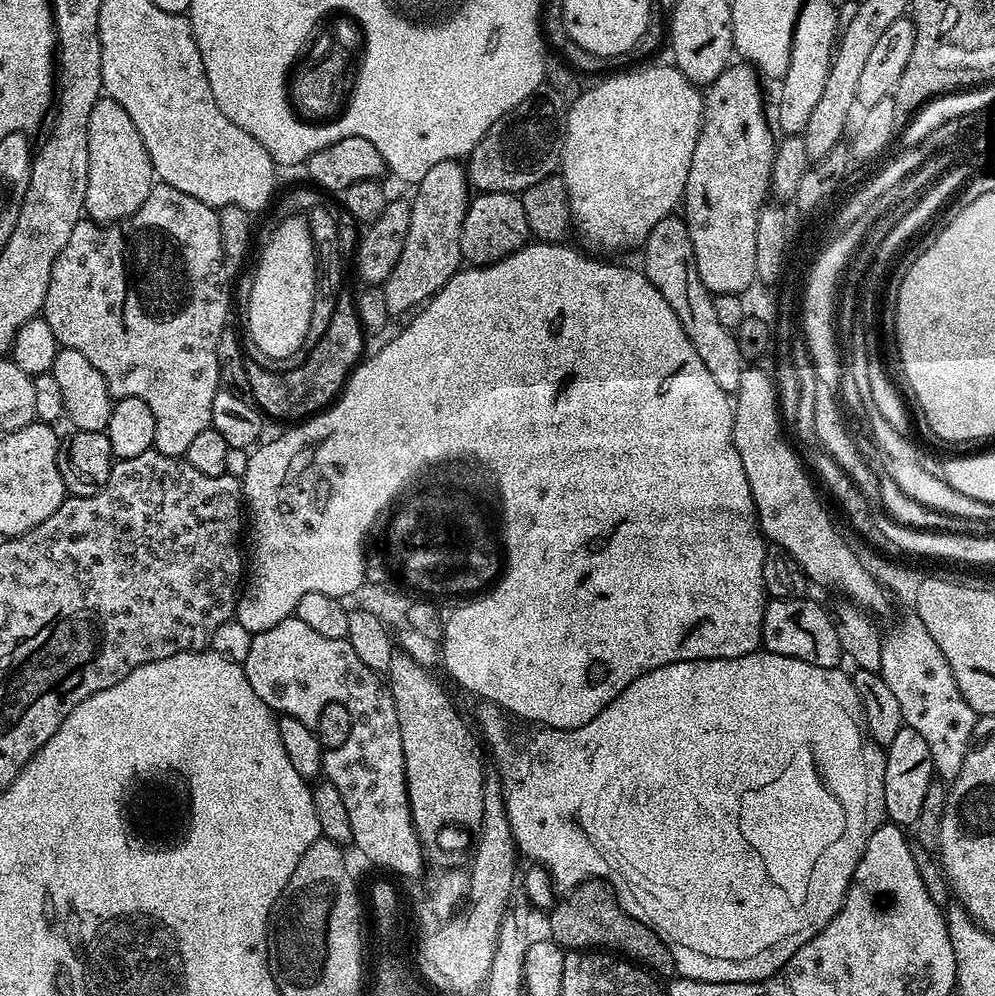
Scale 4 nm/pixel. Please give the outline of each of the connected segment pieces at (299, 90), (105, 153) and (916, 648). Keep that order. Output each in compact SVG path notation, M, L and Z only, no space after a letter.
M298 46L298 50L294 52L294 58L290 60L290 68L288 68L288 98L292 102L292 110L298 118L298 122L303 124L344 124L348 117L348 112L352 110L352 94L354 94L354 86L358 82L358 66L360 66L360 56L362 54L342 54L340 50L368 50L368 48L338 48L334 46L332 52L324 52L324 46L320 46L320 50L312 52L312 50L304 50L302 46Z
M101 98L90 110L88 127L88 149L90 150L90 175L86 178L86 202L84 211L87 219L105 226L119 224L135 214L138 206L146 202L154 187L154 173L146 142L138 134L138 126L118 106L118 102Z
M908 614L882 637L879 674L894 693L903 723L918 730L926 746L930 746L935 775L951 782L962 770L962 762L974 743L978 714L962 698L962 690L954 682L954 670L950 670L950 662L946 662L946 654L942 654L938 642L922 626L922 618Z

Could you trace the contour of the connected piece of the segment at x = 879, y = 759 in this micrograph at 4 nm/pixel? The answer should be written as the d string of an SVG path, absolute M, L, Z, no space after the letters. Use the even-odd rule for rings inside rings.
M757 650L757 651L754 651L754 652L751 652L751 653L750 653L750 654L746 654L746 655L745 655L745 656L739 656L739 657L738 657L738 658L726 658L726 659L725 659L725 660L679 660L679 661L678 661L678 662L674 662L674 663L673 663L673 664L667 664L667 665L666 665L666 666L658 666L658 670L650 670L650 671L649 671L649 672L647 672L647 673L646 673L646 674L642 674L642 675L641 675L641 676L640 676L640 677L639 677L639 678L638 678L638 679L636 679L636 680L635 680L635 681L634 681L634 682L630 682L630 686L626 686L626 690L622 690L622 694L621 694L621 695L620 695L620 696L619 696L619 697L618 697L618 698L614 698L614 702L610 702L610 703L609 703L609 704L608 704L608 705L607 705L607 706L606 706L606 707L605 707L605 708L604 708L604 709L602 709L602 711L600 711L600 712L599 712L599 713L598 713L598 715L597 715L597 716L595 716L595 717L594 717L594 718L590 718L590 722L586 722L586 726L578 726L578 727L577 727L577 728L545 728L545 727L541 727L541 728L540 728L540 729L539 729L539 730L532 730L532 731L536 731L536 732L532 732L532 733L530 733L530 734L529 734L529 736L519 736L519 734L518 734L518 733L516 733L516 732L515 732L515 730L514 730L514 729L512 729L512 728L511 728L511 726L510 726L510 725L508 725L508 723L510 723L510 722L509 722L509 719L508 719L508 718L507 718L507 717L506 717L506 716L505 716L505 713L504 713L504 712L503 712L503 711L502 711L502 709L500 709L500 707L498 707L498 706L497 706L497 705L496 705L496 704L490 704L490 703L487 703L487 702L480 702L480 703L477 703L477 705L478 705L478 706L477 706L477 708L476 708L476 720L477 720L477 722L478 722L478 723L480 723L480 732L481 732L481 733L480 733L480 732L479 732L479 735L480 735L480 736L481 736L481 737L482 737L482 740L483 740L483 736L482 736L482 735L484 735L484 740L485 740L485 741L484 741L484 740L483 740L483 743L484 743L484 744L485 744L485 745L486 745L486 748L487 748L487 744L486 744L486 743L488 743L488 748L489 748L489 750L490 750L490 751L492 751L492 756L493 756L493 758L494 758L494 759L496 759L496 765L494 765L494 768L495 768L495 771L496 771L496 772L497 772L497 773L498 773L498 775L499 775L499 776L548 776L548 784L544 784L544 780L500 780L500 781L501 781L501 782L502 782L502 786L503 786L503 787L504 787L504 801L505 801L505 802L506 802L506 814L507 814L507 815L508 815L508 817L509 817L509 818L510 818L510 826L511 826L511 827L512 827L512 834L513 834L513 836L514 836L514 838L515 838L515 839L516 839L516 846L517 846L517 849L518 849L518 852L519 852L519 855L520 855L520 856L521 856L521 857L524 857L524 856L529 856L529 858L530 858L530 859L529 859L529 861L532 861L532 862L535 862L535 863L538 863L538 864L542 864L542 865L544 865L544 867L545 867L545 868L547 868L547 869L548 869L548 872L549 872L549 874L551 874L551 875L552 875L552 881L553 881L553 882L555 882L555 884L556 884L556 886L557 886L557 889L560 889L560 890L571 890L571 889L573 889L573 888L575 888L575 887L576 887L576 885L577 885L577 884L580 884L580 883L581 883L581 882L583 882L583 881L584 881L584 880L590 880L590 879L593 879L593 878L595 878L595 879L598 879L598 880L607 880L607 881L608 881L608 883L609 883L609 884L611 884L611 885L612 885L612 891L613 891L613 892L615 892L615 893L616 893L616 897L618 897L618 898L619 898L619 900L620 900L620 904L621 904L621 905L622 905L622 906L623 906L623 907L624 907L624 909L626 909L626 911L628 911L628 912L629 912L629 914L631 914L631 915L632 915L632 916L635 916L635 917L637 917L637 918L639 918L639 920L640 920L640 921L641 921L641 922L643 922L643 924L647 924L647 925L648 925L648 927L649 927L649 928L653 928L653 929L654 929L654 930L655 930L655 931L656 931L656 933L657 933L657 934L658 934L658 935L660 935L660 937L661 937L661 938L663 938L663 940L664 940L664 941L665 941L665 942L666 942L666 943L668 943L668 945L669 945L669 946L671 946L671 947L672 947L672 948L677 948L677 947L678 947L678 946L687 946L687 947L688 947L688 949L689 949L689 950L694 950L694 951L695 951L695 952L696 952L696 953L697 953L697 954L698 954L698 955L700 955L700 957L702 957L702 958L718 958L718 959L719 959L719 960L720 960L720 963L722 963L722 964L727 964L727 965L731 965L731 964L732 964L732 963L733 963L733 961L732 961L732 960L748 960L748 959L750 959L750 958L751 958L751 956L756 956L756 955L758 955L758 954L759 954L759 952L764 952L764 951L766 951L766 950L767 950L767 948L776 948L776 947L780 947L780 948L784 948L784 953L783 953L783 955L784 955L784 956L785 956L785 957L789 957L789 956L792 956L792 955L794 955L794 954L795 954L795 953L796 953L796 951L797 951L797 950L799 950L799 948L801 948L801 947L802 947L802 946L806 946L806 942L810 942L810 938L814 938L814 934L818 934L818 933L819 933L819 932L820 932L820 931L821 931L821 930L823 930L823 929L824 929L824 927L826 927L826 926L827 926L827 924L828 924L828 923L829 923L829 922L830 922L830 921L831 921L831 920L832 920L832 919L833 919L833 918L834 918L834 914L838 914L838 910L839 910L839 909L840 909L840 907L841 907L841 906L842 906L842 902L843 902L843 901L844 901L844 895L845 895L845 894L846 894L846 890L847 890L847 889L848 889L848 887L849 887L849 886L850 886L850 882L851 882L851 881L852 881L852 879L853 879L853 878L854 878L854 870L855 870L855 869L856 869L856 867L857 867L857 866L858 866L858 858L862 858L862 854L861 854L861 852L860 852L860 848L862 848L862 849L863 849L863 850L866 850L866 846L865 846L865 844L864 844L864 840L866 840L866 841L867 841L867 842L870 842L870 834L874 834L874 832L873 832L873 831L872 831L872 828L874 828L874 829L876 829L876 830L878 830L878 827L877 827L877 826L876 826L876 824L878 824L878 825L879 825L879 826L882 826L882 825L883 825L883 824L884 824L884 823L885 823L885 822L884 822L884 821L883 821L883 820L882 820L882 819L881 819L881 818L880 818L880 812L883 812L883 814L885 814L885 815L886 815L886 792L885 792L885 786L884 786L884 775L885 775L885 774L886 774L886 758L885 758L885 757L884 757L884 754L885 754L885 749L884 749L884 748L883 748L883 747L881 747L881 745L880 745L880 748L879 748L879 746L878 746L878 745L876 745L876 744L879 744L879 743L877 743L877 741L876 741L876 740L875 740L875 739L873 739L873 737L871 737L871 736L869 736L869 735L867 735L867 734L866 734L866 725L865 725L865 722L864 722L864 707L863 707L863 706L862 706L862 702L861 702L861 701L860 701L860 699L859 699L859 698L858 698L858 690L857 690L857 689L856 689L856 687L855 687L855 686L854 686L854 682L853 682L853 681L852 681L852 677L851 677L851 675L849 675L849 673L848 673L848 672L847 672L847 671L846 671L846 672L845 672L845 673L844 673L844 671L845 671L845 669L844 669L844 668L843 668L843 667L838 667L838 668L827 668L827 667L826 667L826 666L810 666L810 662L802 662L802 661L801 661L801 660L799 660L799 659L798 659L798 658L786 658L786 657L785 657L785 656L783 656L783 655L782 655L782 654L774 654L774 653L773 653L773 652L766 652L766 651L763 651L763 650ZM792 744L796 744L796 760L800 760L800 764L804 764L804 760L808 760L808 764L812 764L812 768L808 768L808 772L800 772L800 768L796 768L796 792L800 792L800 796L796 796L796 828L800 828L800 832L796 832L796 844L808 844L808 848L816 848L816 860L800 860L800 856L796 856L796 872L808 872L808 876L792 876L792 884L770 884L770 883L767 883L767 882L764 882L764 881L763 881L763 880L762 880L762 879L759 879L759 878L753 878L753 880L736 880L736 871L738 871L738 865L737 865L737 864L735 864L735 863L734 863L734 861L733 861L733 857L732 857L732 845L733 845L733 843L734 843L734 840L735 840L735 834L734 834L734 831L733 831L733 827L732 827L732 811L733 811L733 804L732 804L732 798L733 798L733 797L732 797L732 793L733 793L733 792L734 792L734 789L733 789L733 785L739 785L739 786L740 786L740 796L744 796L744 786L745 786L745 785L747 785L747 786L748 786L748 788L752 788L752 785L754 785L754 784L756 784L756 773L759 773L759 774L760 774L760 784L764 784L764 788L760 788L760 796L764 796L764 836L752 836L752 832L744 832L744 828L740 828L740 844L744 844L744 848L748 848L748 852L752 852L752 856L748 856L748 860L760 860L760 862L759 862L759 863L758 863L758 865L757 865L757 867L759 867L759 866L760 866L760 865L762 865L762 864L768 864L768 860L772 860L772 864L776 864L776 860L780 860L780 864L784 864L784 860L788 860L788 864L792 864L792 852L788 852L788 848L784 848L784 844L792 844L792 828L788 828L788 824L792 824ZM856 764L868 764L868 768L864 768L864 769L862 769L862 770L861 770L861 772L860 772L860 781L858 781L858 782L857 782L857 784L856 784ZM820 864L824 864L824 880L820 880L820 876L812 876L812 872L820 872Z

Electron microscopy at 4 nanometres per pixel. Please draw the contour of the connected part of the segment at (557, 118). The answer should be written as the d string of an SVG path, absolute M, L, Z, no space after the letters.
M541 90L523 100L514 110L505 112L490 130L474 146L467 157L468 183L477 193L524 193L534 182L553 175L560 167L560 155L564 149L564 121L566 100L561 93Z

